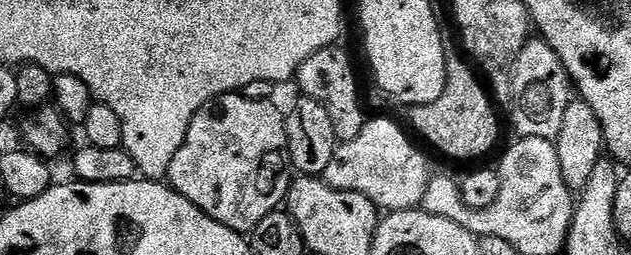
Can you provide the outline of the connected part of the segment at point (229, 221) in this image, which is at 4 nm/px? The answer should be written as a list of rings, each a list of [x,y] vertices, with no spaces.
[[[241,93],[219,95],[213,102],[201,108],[200,111],[195,114],[193,121],[189,125],[187,136],[181,145],[181,149],[177,149],[173,161],[167,166],[167,179],[169,180],[170,186],[174,187],[179,195],[185,196],[190,203],[197,205],[197,209],[201,209],[206,215],[213,217],[213,221],[217,221],[221,225],[225,225],[229,229],[240,233],[250,233],[254,231],[257,224],[265,221],[265,217],[269,217],[269,213],[280,210],[281,204],[286,200],[287,191],[291,187],[292,178],[291,154],[289,153],[287,121],[284,112],[279,112],[278,105],[271,99],[250,99]]]

